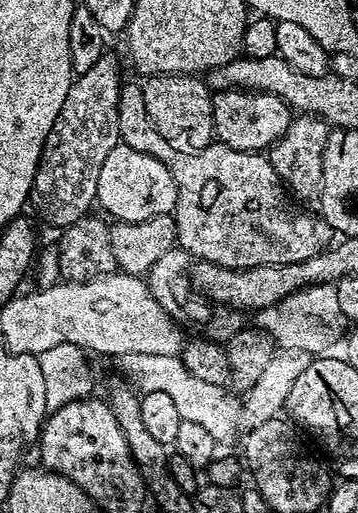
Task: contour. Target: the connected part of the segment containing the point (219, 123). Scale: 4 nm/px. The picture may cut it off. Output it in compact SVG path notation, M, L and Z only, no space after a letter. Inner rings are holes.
M227 89L212 92L213 127L215 141L220 145L228 145L237 151L258 153L270 150L272 145L289 131L293 120L293 110L275 94L267 92L251 92L245 89Z

